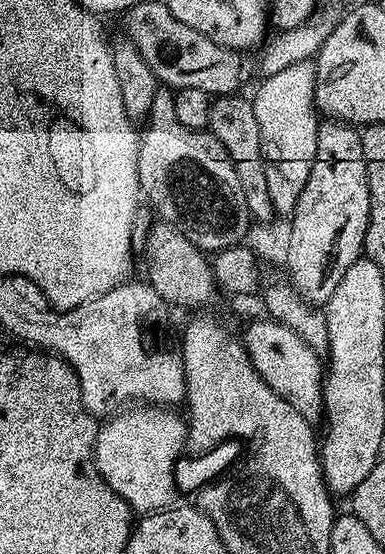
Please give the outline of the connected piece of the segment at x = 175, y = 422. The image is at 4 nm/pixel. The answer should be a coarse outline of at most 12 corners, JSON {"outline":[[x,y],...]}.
{"outline":[[127,408],[99,428],[94,466],[131,510],[175,504],[188,425]]}

